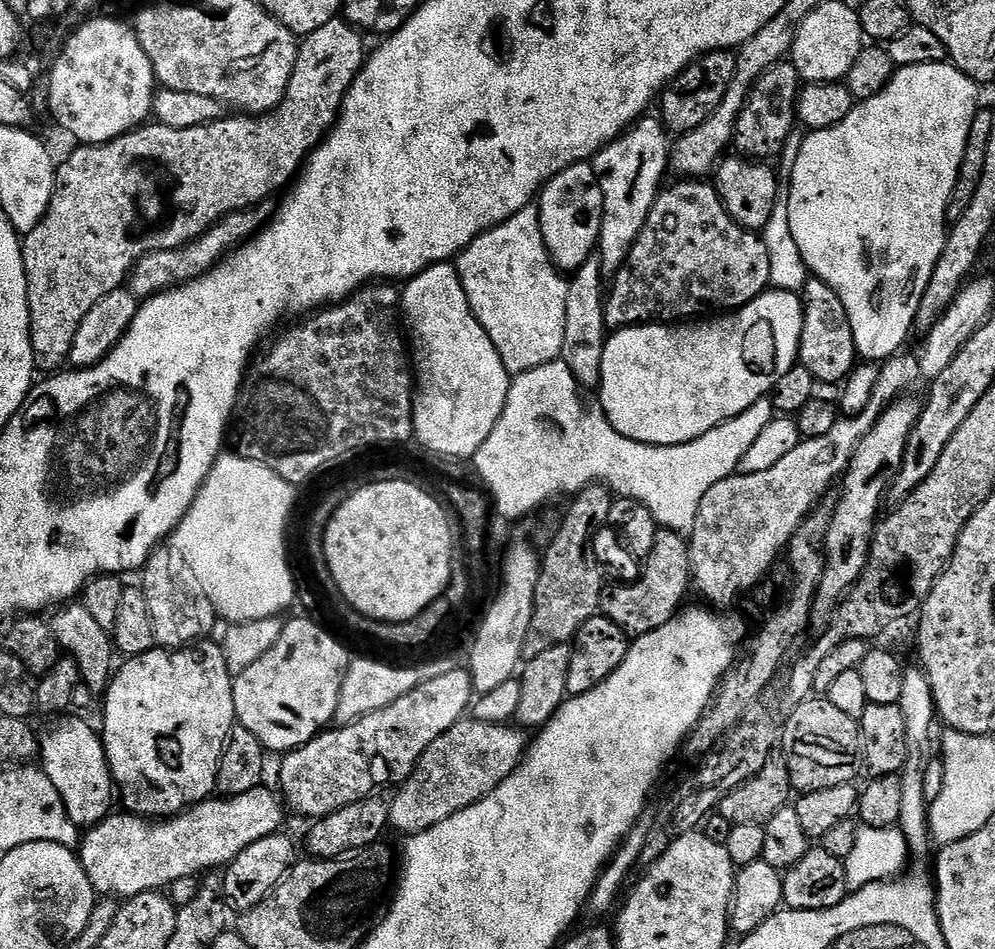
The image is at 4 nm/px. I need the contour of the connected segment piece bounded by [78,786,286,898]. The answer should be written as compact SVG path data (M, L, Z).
M261 786L237 796L209 798L167 818L137 816L135 812L127 810L120 810L117 816L109 814L83 833L78 849L80 864L86 870L86 878L90 878L92 887L104 898L131 898L143 892L171 889L172 883L178 878L223 869L231 860L238 858L246 846L254 846L254 842L262 838L277 835L283 829L280 827L284 824L286 808L281 797L273 792L267 786Z

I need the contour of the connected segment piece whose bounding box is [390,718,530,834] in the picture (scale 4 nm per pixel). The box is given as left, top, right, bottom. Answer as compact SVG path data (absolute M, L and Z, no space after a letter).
M462 718L446 734L439 736L420 756L420 760L408 775L407 780L399 785L400 792L391 797L392 818L390 821L393 829L404 832L403 834L415 834L425 832L458 814L458 810L466 810L466 806L474 806L482 798L486 798L498 787L503 780L520 765L528 751L529 737L519 727L511 723L491 724L475 718Z

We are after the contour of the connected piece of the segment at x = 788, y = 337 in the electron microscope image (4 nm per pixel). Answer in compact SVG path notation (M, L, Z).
M769 290L763 292L758 298L754 298L746 306L727 314L716 314L711 318L697 319L695 322L637 324L635 328L621 328L613 331L609 335L602 354L602 378L598 385L598 393L600 392L598 406L603 410L604 417L610 422L610 426L614 426L614 430L618 430L618 434L622 434L631 440L637 440L643 444L661 444L662 446L674 446L675 444L690 442L699 433L714 430L714 426L742 414L750 406L754 406L754 402L765 399L776 385L777 375L797 367L800 359L803 321L804 301L797 293Z

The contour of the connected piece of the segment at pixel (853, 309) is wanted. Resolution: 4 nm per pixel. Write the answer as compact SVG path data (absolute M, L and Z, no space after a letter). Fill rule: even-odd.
M951 63L923 64L893 71L892 80L878 94L868 100L859 101L838 122L838 126L830 126L826 130L809 131L800 142L800 153L792 167L792 175L786 184L786 203L790 214L790 231L794 234L794 242L798 242L798 250L802 250L802 258L806 262L809 273L819 278L842 298L842 306L846 306L846 314L850 318L850 330L854 330L856 355L875 362L883 362L899 353L904 339L914 332L918 306L922 302L922 293L934 274L934 266L944 249L946 221L948 220L948 203L950 194L954 194L954 182L958 182L958 174L962 166L962 154L966 150L966 142L970 138L970 122L976 116L976 91L978 85L966 74L962 74Z

